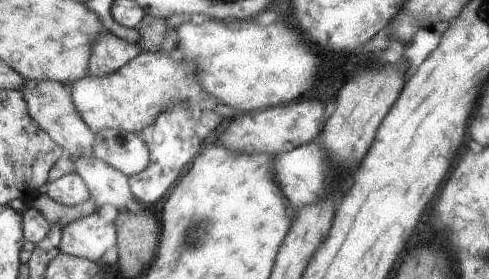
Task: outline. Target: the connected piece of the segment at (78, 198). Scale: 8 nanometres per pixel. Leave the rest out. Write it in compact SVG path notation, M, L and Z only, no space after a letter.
M76 171L64 174L62 178L48 183L46 194L54 202L68 207L78 206L91 198L90 188Z

